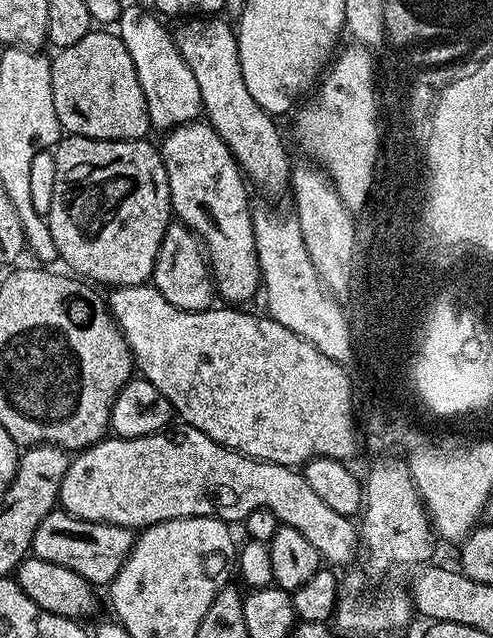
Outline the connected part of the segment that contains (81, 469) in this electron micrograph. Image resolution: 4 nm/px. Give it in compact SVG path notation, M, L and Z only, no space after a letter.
M188 431L180 442L164 436L168 435L163 432L148 437L112 435L97 445L79 450L69 460L66 479L62 479L59 508L78 519L105 521L133 531L143 531L150 525L183 517L216 517L219 521L243 523L254 511L269 509L279 524L302 531L329 566L348 567L356 560L360 549L357 522L326 507L322 498L310 488L310 483L306 483L303 472L286 465L275 465L272 461L257 461L245 453L235 453L204 433Z

